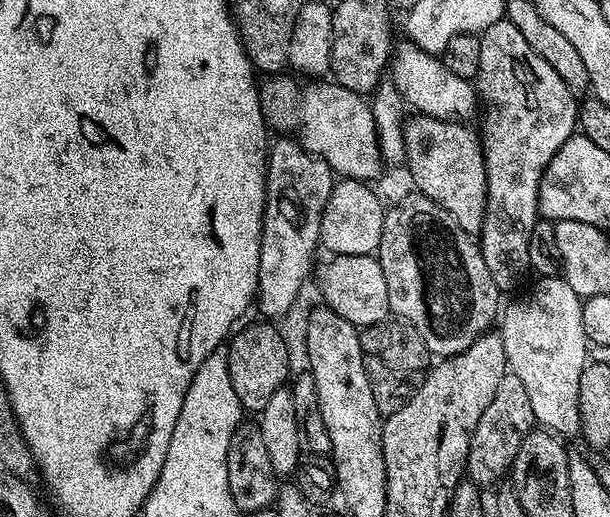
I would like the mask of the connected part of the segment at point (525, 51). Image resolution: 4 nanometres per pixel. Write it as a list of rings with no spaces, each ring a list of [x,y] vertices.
[[[500,19],[485,31],[480,32],[479,69],[475,86],[485,111],[485,124],[479,130],[481,150],[485,152],[485,172],[487,173],[487,197],[485,216],[479,236],[481,256],[495,281],[498,292],[513,291],[524,281],[524,271],[530,270],[527,245],[531,245],[531,233],[539,221],[537,198],[539,185],[551,157],[559,153],[563,144],[575,134],[579,124],[577,113],[579,99],[574,91],[563,85],[559,73],[527,45],[523,33],[511,25],[509,19]]]

